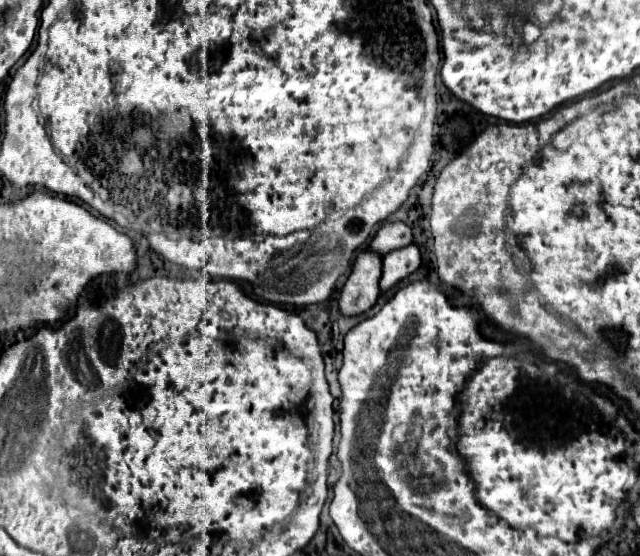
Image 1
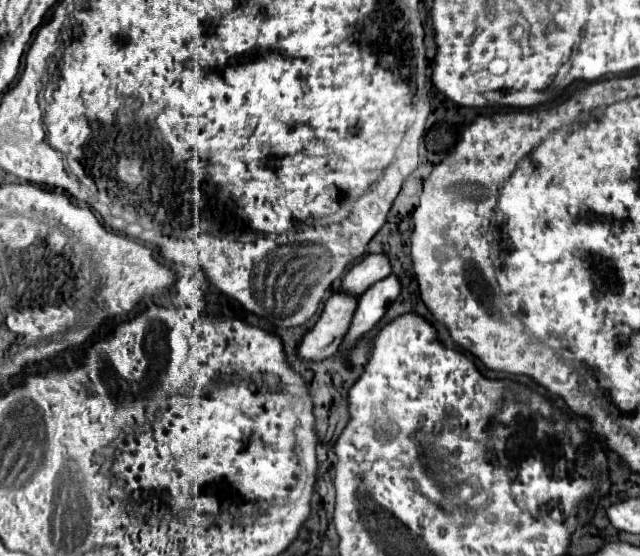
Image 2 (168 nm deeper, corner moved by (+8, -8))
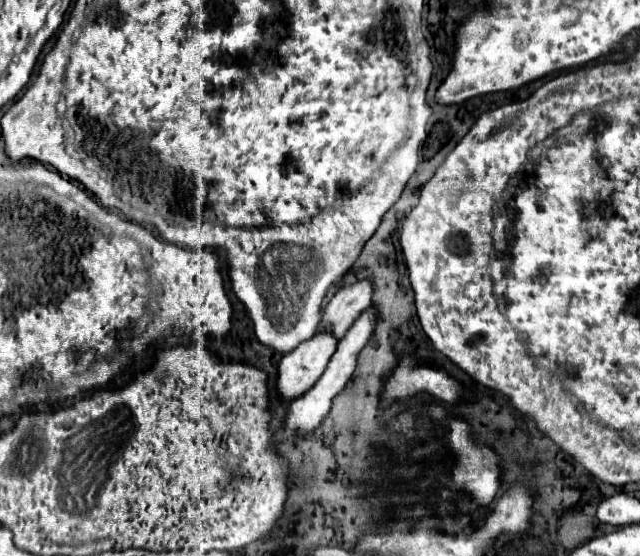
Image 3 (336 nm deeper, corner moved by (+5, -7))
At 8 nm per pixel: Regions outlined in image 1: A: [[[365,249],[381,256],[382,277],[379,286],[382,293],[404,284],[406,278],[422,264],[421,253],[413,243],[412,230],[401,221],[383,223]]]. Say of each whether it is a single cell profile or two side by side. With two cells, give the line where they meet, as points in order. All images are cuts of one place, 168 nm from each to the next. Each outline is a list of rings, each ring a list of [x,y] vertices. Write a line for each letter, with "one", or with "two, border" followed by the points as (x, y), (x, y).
A: two, border (412, 243), (393, 249), (382, 259)

